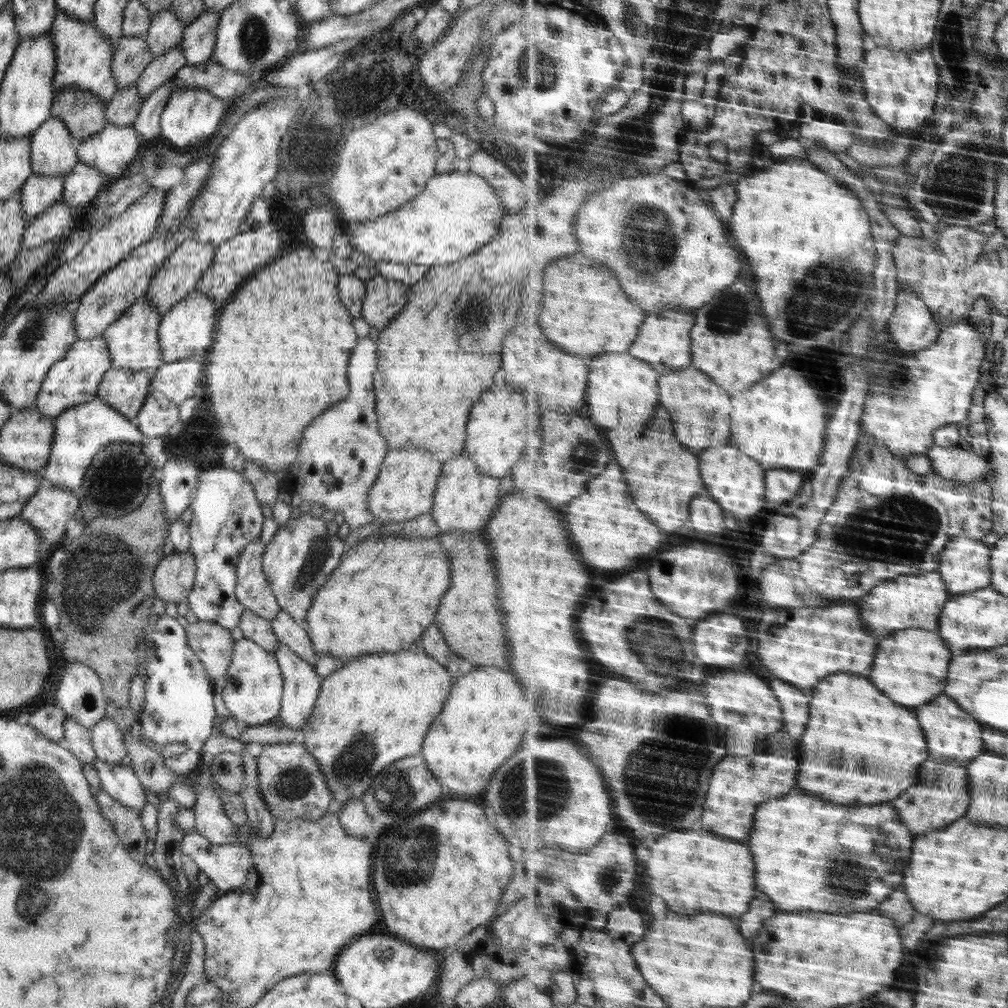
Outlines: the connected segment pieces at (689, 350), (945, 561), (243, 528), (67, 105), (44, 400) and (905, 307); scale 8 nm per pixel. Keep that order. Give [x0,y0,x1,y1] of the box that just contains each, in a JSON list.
[[629,307,697,375],[938,534,994,597],[188,467,264,629],[50,87,107,143],[35,335,113,418],[890,288,934,351]]

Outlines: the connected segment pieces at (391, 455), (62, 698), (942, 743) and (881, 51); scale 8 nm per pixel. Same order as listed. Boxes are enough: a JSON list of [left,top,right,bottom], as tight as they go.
[[368,447,442,527],[56,661,107,731],[920,693,987,767],[861,46,943,132]]

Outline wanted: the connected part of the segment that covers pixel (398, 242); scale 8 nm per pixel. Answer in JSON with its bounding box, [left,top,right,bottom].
[352,170,506,269]

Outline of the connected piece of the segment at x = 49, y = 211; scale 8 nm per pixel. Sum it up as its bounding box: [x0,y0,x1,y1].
[22,199,75,250]

